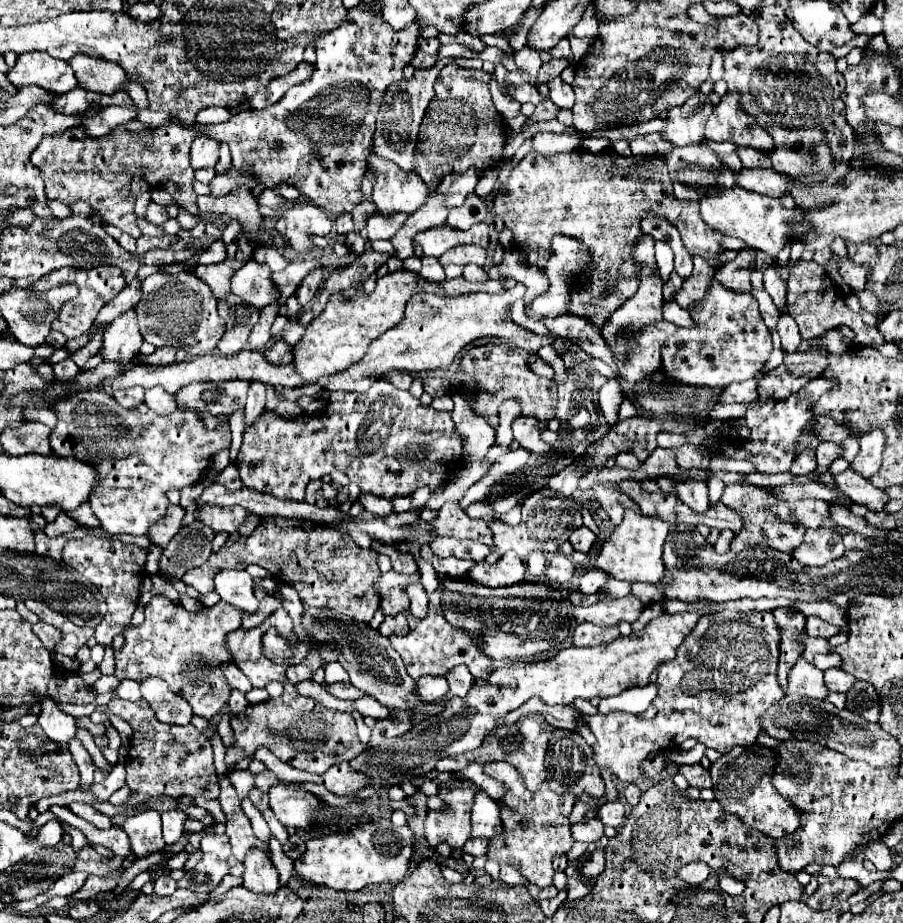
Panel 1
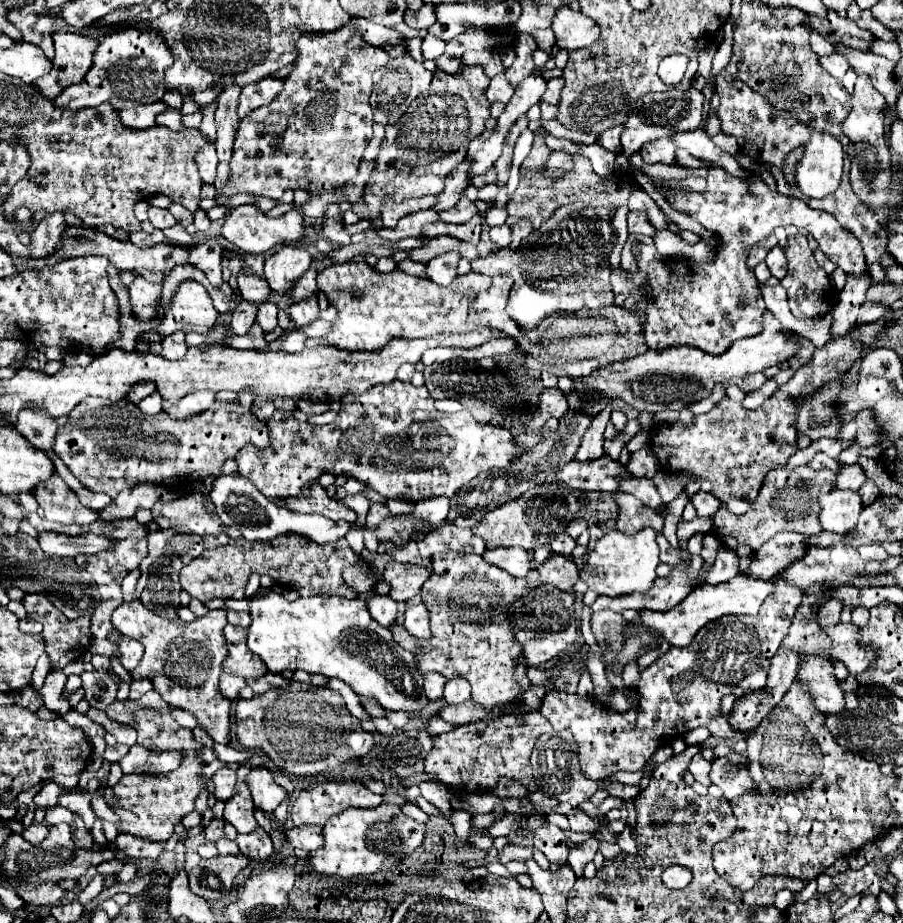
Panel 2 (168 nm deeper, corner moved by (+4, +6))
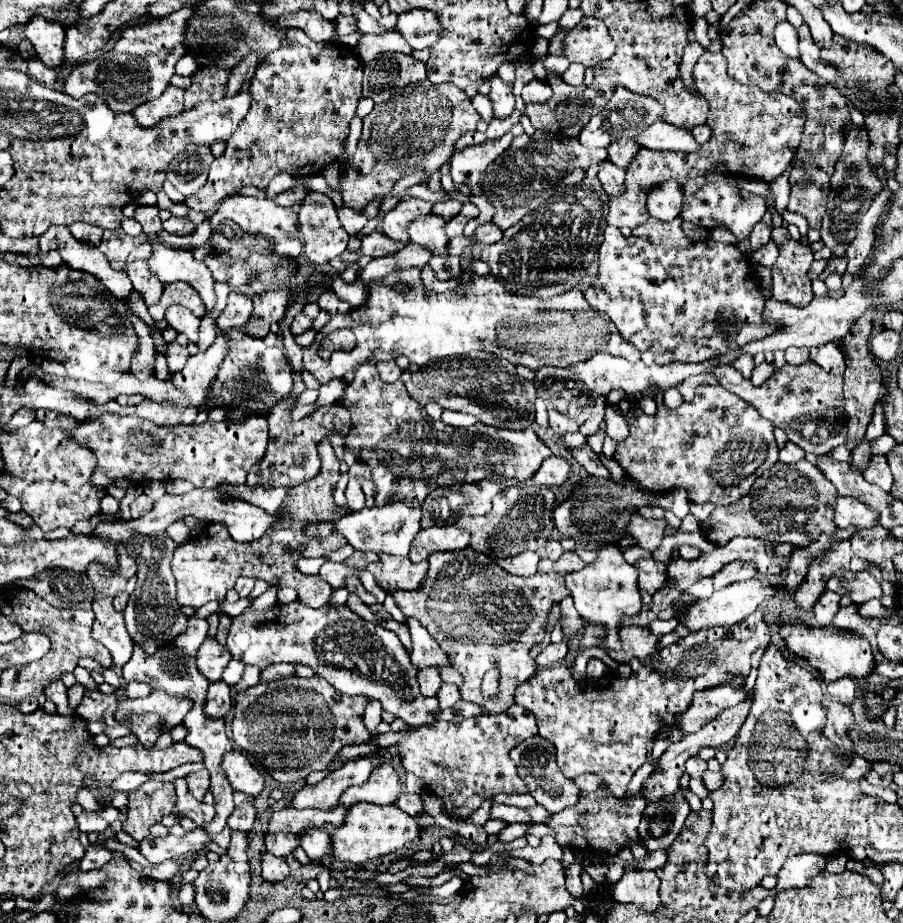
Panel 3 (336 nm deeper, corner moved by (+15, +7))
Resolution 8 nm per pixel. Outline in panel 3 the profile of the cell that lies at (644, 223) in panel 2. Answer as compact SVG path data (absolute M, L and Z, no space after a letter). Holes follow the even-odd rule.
M706 51L694 67L696 87L708 101L708 125L712 127L712 139L694 153L676 151L650 151L640 149L626 169L626 193L610 197L610 213L607 224L618 228L636 228L646 223L646 191L654 185L674 179L686 183L690 175L702 175L704 171L714 173L740 173L744 177L756 177L772 181L784 171L792 169L794 149L800 143L806 113L794 97L782 93L764 93L758 87L740 85L726 73L726 59L722 53Z

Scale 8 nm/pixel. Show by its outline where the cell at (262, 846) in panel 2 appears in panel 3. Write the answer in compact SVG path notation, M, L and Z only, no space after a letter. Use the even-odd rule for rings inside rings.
M242 803L234 809L234 813L228 817L228 827L232 833L252 833L256 821L256 811L250 803Z

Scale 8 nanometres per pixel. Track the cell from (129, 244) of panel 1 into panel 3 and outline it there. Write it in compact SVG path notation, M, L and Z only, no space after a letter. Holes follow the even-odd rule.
M72 223L68 229L72 231L72 235L76 239L86 239L86 241L92 241L94 245L100 245L102 233L104 233L102 227L96 227L96 225L90 225L90 223Z

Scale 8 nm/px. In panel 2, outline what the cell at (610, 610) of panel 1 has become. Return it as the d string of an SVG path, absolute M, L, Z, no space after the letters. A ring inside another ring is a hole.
M691 556L689 564L677 564L671 568L671 574L665 578L655 578L655 586L645 592L645 594L631 594L631 596L621 596L611 600L609 596L599 596L591 610L613 610L613 612L623 612L627 608L641 610L667 610L679 604L699 582L701 582L701 568L703 568L703 558L701 556Z

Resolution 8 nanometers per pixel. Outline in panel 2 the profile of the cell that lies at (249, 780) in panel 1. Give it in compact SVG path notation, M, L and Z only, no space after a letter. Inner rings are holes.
M221 768L213 774L213 784L215 784L215 798L217 800L229 800L231 792L235 792L235 770L231 768Z

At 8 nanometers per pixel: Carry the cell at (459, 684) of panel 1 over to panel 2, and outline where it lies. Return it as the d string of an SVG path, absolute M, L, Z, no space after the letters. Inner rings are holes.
M453 678L445 684L443 700L447 704L463 704L471 698L471 686L463 678Z

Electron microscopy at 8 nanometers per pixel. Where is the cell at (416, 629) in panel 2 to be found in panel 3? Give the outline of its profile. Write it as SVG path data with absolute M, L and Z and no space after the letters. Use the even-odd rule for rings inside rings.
M408 617L406 627L410 629L412 635L412 653L410 659L414 667L426 669L426 667L436 667L436 665L448 665L448 655L440 649L440 645L432 639L432 635L420 625L418 619Z

